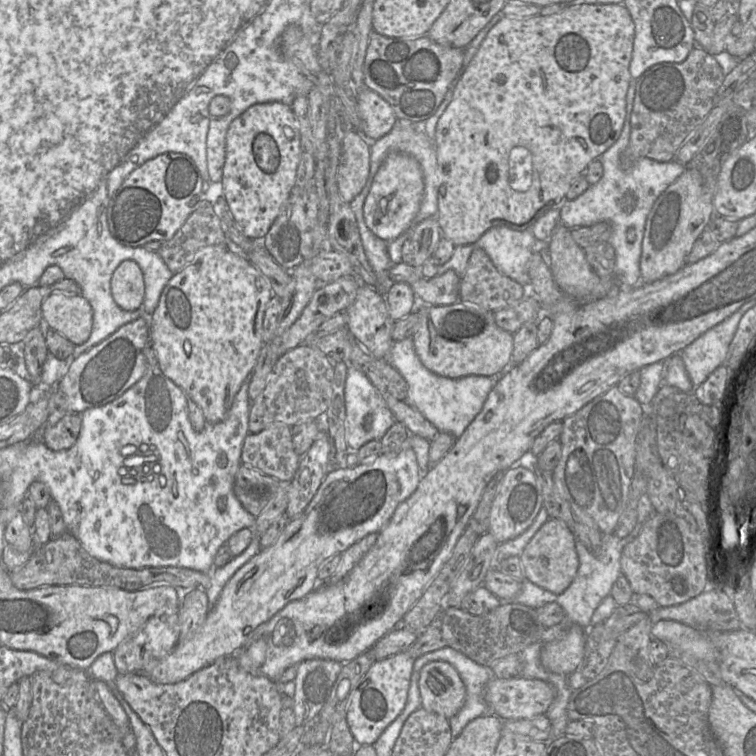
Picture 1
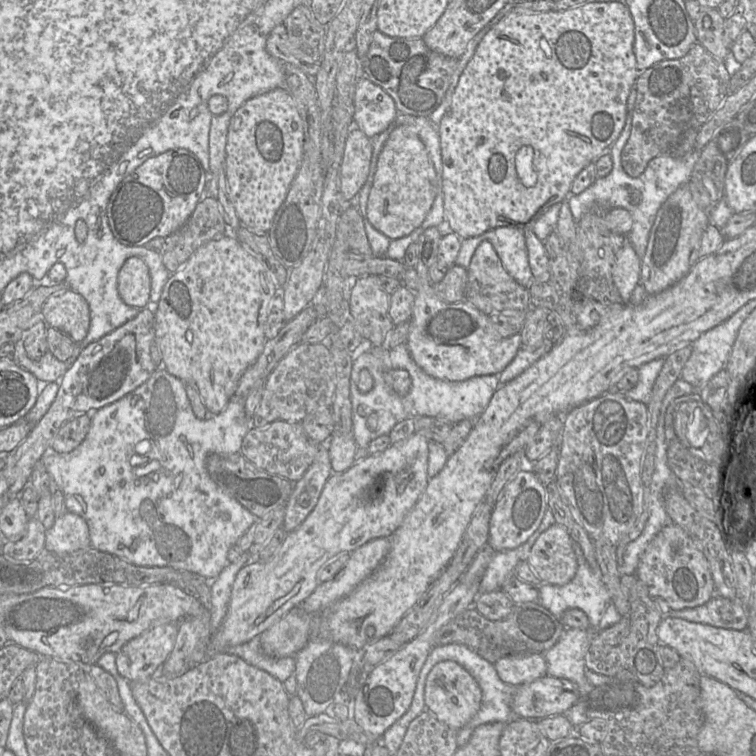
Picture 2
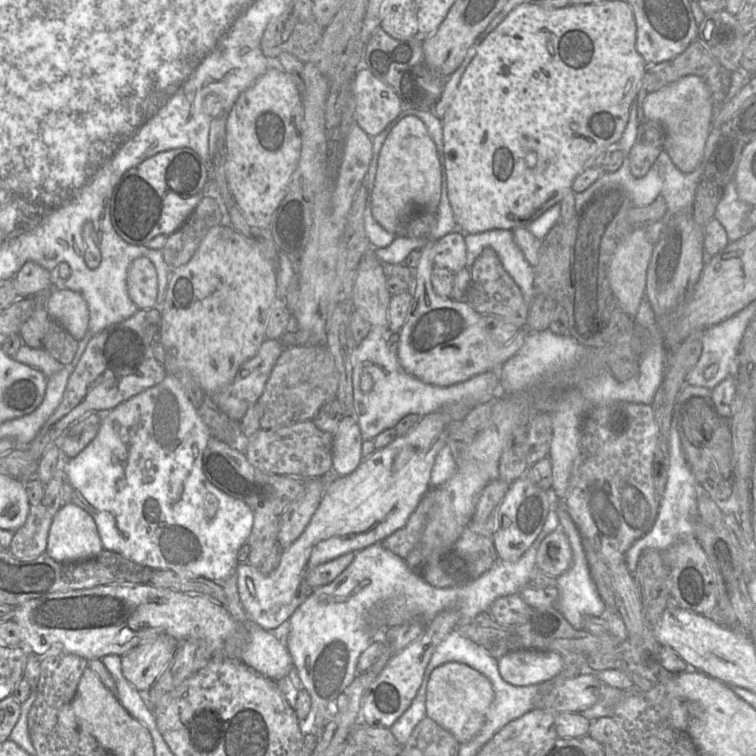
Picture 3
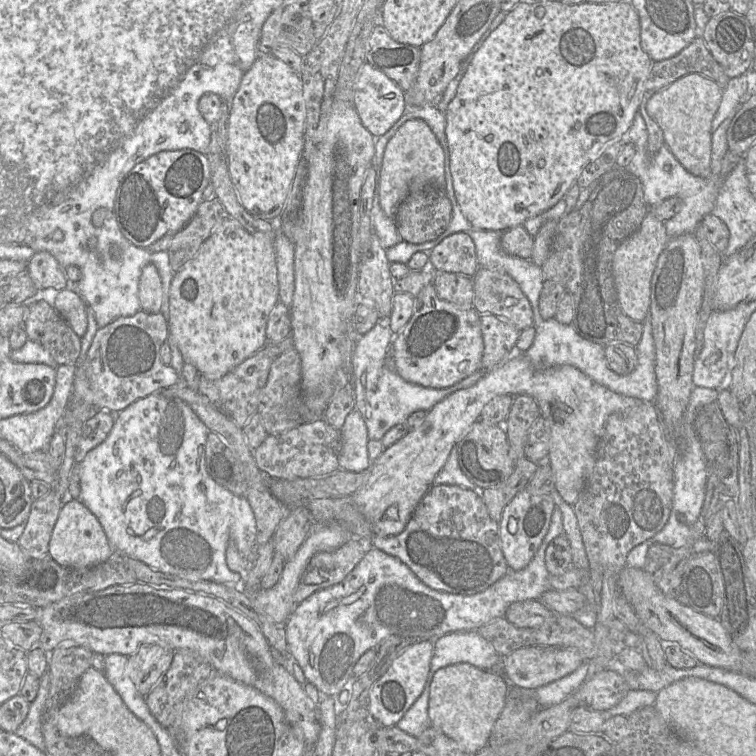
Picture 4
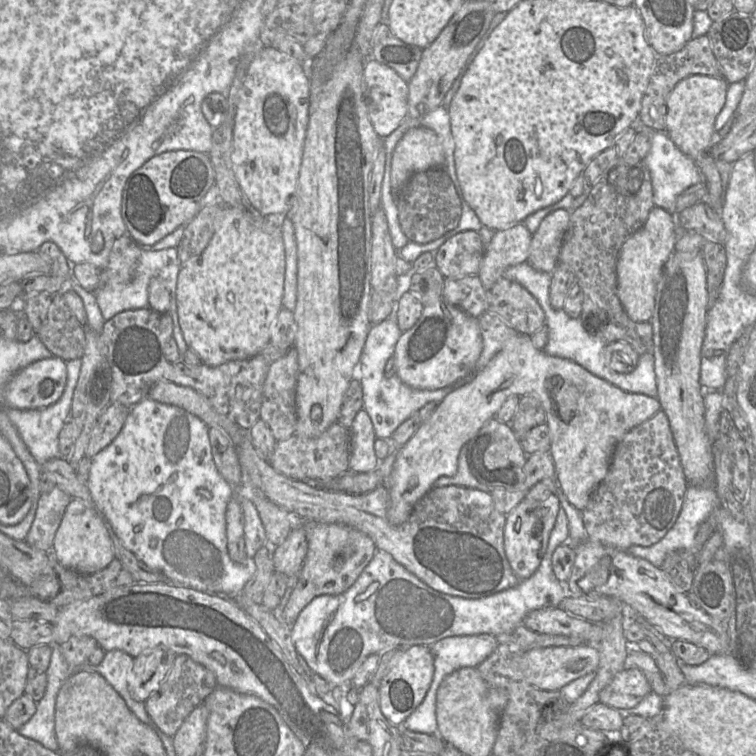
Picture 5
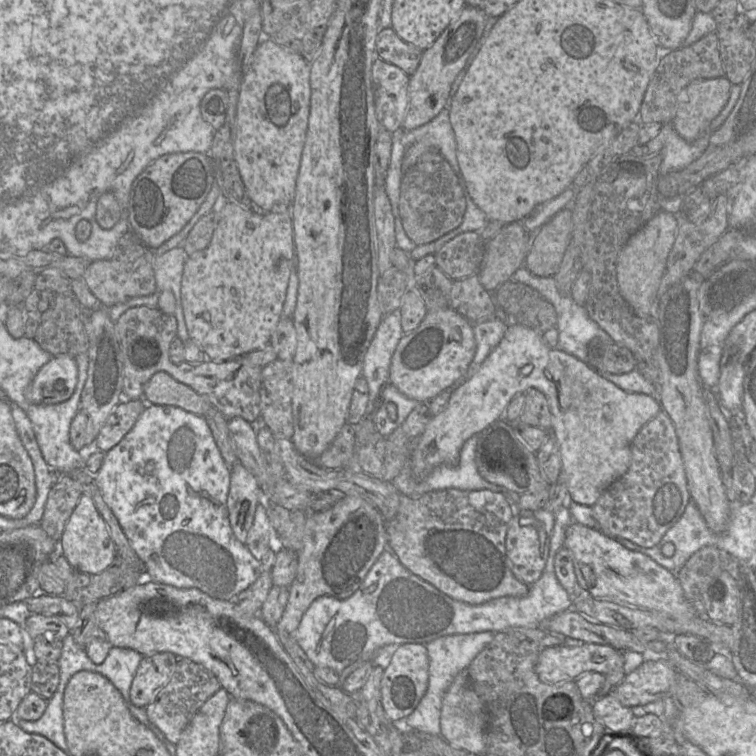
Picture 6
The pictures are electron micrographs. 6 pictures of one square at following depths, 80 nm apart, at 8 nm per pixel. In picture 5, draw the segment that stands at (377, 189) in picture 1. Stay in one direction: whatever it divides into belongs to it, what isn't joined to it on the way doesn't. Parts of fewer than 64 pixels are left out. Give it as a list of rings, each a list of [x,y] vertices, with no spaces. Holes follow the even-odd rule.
[[[427,127],[408,130],[397,143],[391,161],[390,181],[395,198],[415,173],[444,166],[445,161],[442,144],[433,130]]]

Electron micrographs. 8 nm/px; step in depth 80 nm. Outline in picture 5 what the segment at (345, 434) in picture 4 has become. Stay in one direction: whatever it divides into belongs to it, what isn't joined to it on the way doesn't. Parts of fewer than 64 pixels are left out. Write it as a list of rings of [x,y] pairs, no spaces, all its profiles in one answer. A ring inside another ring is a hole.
[[[363,409],[360,410],[349,430],[351,450],[348,472],[366,473],[374,470],[380,460],[374,451],[374,443],[377,437],[369,414]]]

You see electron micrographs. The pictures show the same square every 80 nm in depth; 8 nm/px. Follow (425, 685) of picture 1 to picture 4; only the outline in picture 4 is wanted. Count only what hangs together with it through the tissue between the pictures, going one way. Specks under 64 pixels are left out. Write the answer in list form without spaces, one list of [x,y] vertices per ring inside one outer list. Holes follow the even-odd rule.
[[[458,663],[437,670],[429,692],[429,720],[451,738],[464,754],[474,755],[489,742],[493,727],[505,708],[509,683],[494,671]]]

